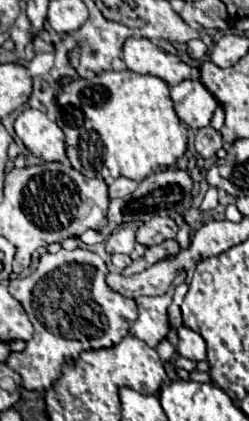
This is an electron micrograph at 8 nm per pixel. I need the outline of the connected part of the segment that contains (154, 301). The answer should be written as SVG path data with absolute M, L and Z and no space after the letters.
M180 270L172 282L172 288L166 294L162 294L162 296L140 296L140 300L136 300L138 320L130 328L132 336L144 340L150 348L156 348L166 338L166 334L170 330L166 308L172 302L174 286L180 285L185 281L185 278L186 272Z

